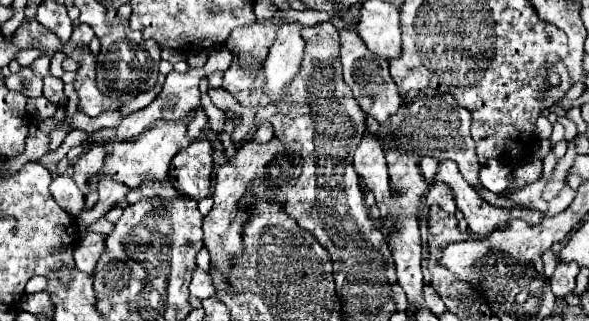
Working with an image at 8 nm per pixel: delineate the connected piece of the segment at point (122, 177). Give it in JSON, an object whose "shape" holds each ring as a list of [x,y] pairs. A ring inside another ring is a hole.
{"shape":[[[165,121],[165,123],[159,123],[155,129],[149,129],[145,133],[141,133],[137,139],[133,141],[123,141],[123,143],[109,143],[105,145],[105,165],[103,169],[93,175],[89,179],[89,195],[87,195],[87,201],[85,201],[85,209],[93,207],[93,203],[97,201],[97,183],[103,175],[109,175],[113,177],[115,181],[127,185],[127,187],[139,187],[143,181],[149,181],[149,179],[155,179],[155,181],[165,181],[167,179],[167,173],[169,173],[169,163],[173,159],[173,155],[181,149],[181,147],[187,147],[193,139],[187,137],[187,123],[189,121]]]}

